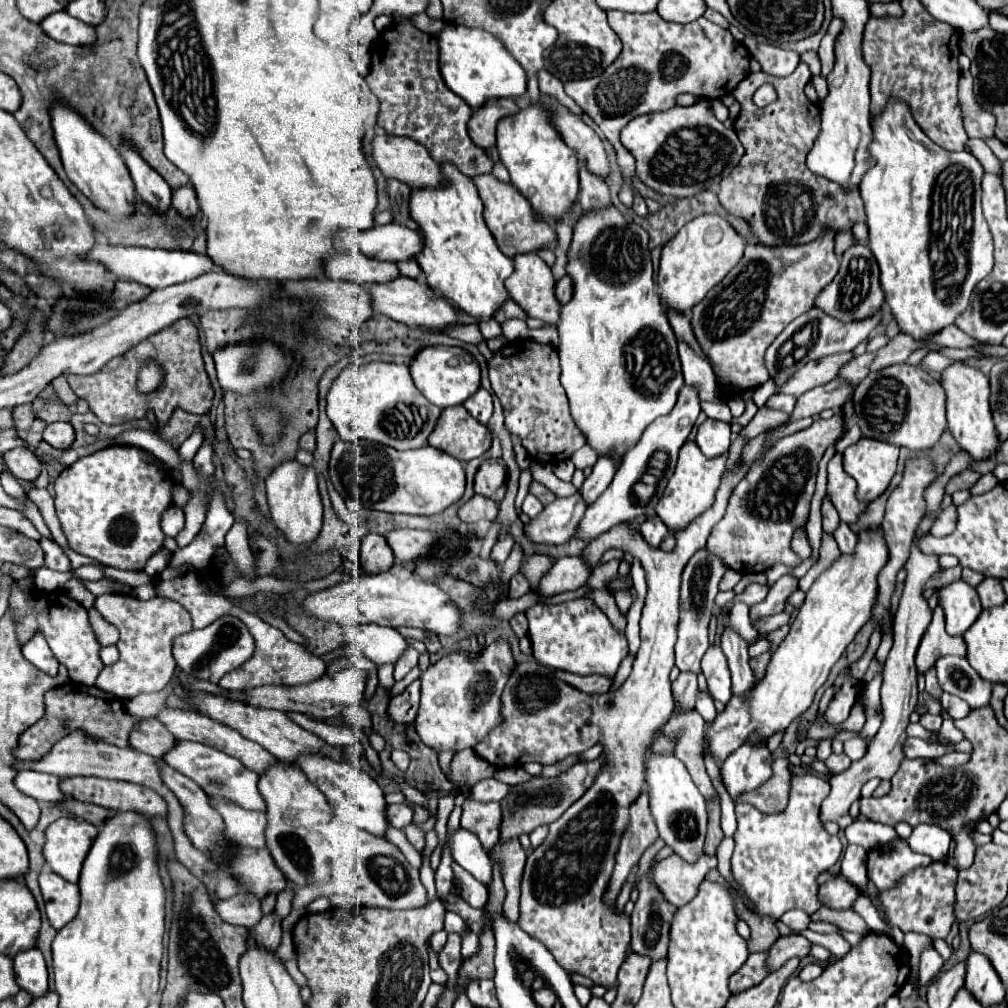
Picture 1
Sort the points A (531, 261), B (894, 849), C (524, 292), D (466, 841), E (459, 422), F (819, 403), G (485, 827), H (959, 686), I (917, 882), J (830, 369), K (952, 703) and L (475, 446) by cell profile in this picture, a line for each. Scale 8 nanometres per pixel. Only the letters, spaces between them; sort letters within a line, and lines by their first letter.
A C
B
D
E L
F
G
H
I
J
K

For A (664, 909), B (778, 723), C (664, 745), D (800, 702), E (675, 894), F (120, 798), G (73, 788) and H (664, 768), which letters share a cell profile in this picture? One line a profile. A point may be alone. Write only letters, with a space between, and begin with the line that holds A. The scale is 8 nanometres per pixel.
A
B D
C
E
F G
H

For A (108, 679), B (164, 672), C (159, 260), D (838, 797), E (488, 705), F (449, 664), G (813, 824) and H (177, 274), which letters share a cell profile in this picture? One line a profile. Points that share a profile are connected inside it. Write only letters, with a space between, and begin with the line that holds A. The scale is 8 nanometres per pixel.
A B
C H
D
E F
G

